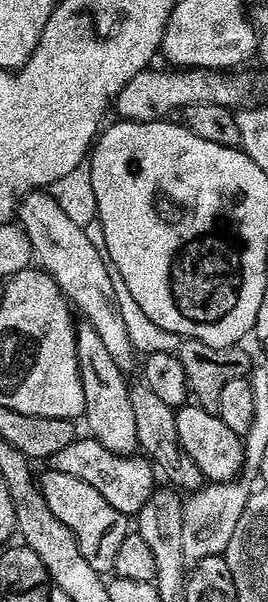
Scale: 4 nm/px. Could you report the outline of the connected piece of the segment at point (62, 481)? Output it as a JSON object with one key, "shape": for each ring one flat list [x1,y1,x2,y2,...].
{"shape":[[49,467,44,473,39,473,38,483,42,498,46,500,46,506,54,518,58,518,58,522,62,522,62,526,74,534,82,558,86,558,96,572,111,573,114,557,122,547,122,538,126,538,130,531,129,517,114,510,114,506,110,506,110,502,106,502,106,498,102,498,102,494,98,494,90,482,82,482,82,478,73,478]]}

